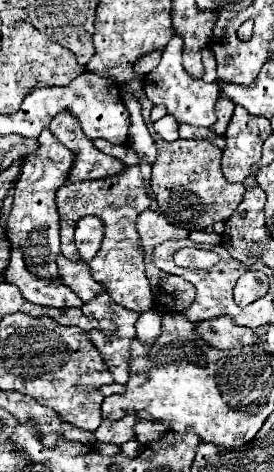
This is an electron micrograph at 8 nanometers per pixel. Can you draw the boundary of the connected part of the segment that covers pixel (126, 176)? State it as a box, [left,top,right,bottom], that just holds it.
[56,165,154,313]

